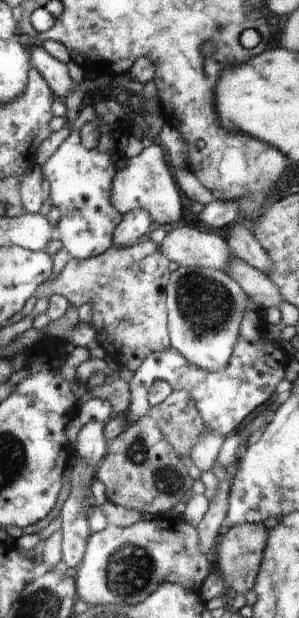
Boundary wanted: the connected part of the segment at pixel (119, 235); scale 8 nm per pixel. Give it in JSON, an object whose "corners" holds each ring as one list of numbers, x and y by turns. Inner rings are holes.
{"corners":[[143,208,123,214,122,222,114,229,112,235,114,248,128,248,136,244,148,232,152,222,152,217]]}

